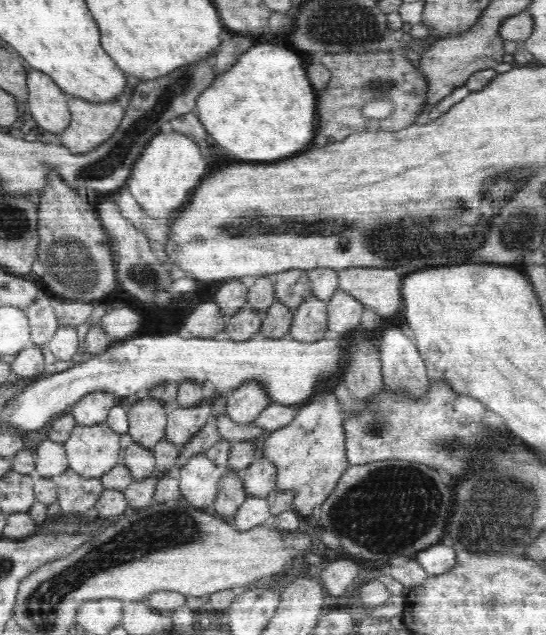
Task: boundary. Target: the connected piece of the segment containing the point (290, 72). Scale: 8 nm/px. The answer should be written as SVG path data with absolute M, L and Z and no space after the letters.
M261 43L261 45L252 45L249 47L246 52L242 53L242 56L239 57L231 69L228 69L225 73L217 74L214 77L210 86L203 90L201 95L197 96L195 114L207 130L207 133L212 136L212 139L215 139L215 143L219 143L223 149L227 149L227 151L233 153L235 157L245 159L245 161L277 161L277 159L291 157L291 155L297 155L299 151L306 151L311 148L311 143L315 137L316 125L318 122L316 97L317 91L311 85L311 82L307 77L306 69L303 66L303 61L301 61L298 51L295 51L292 48L271 45L271 43Z

